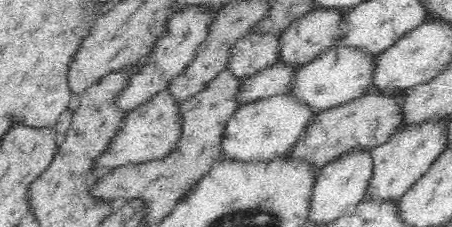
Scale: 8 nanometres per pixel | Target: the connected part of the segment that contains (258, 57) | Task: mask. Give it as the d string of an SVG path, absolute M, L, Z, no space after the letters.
M248 33L229 49L225 69L236 79L243 79L277 63L278 35Z

